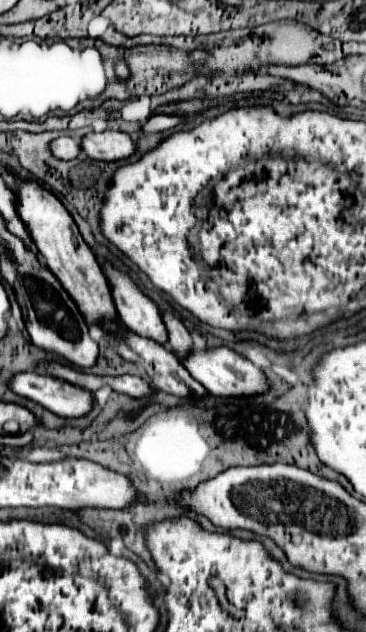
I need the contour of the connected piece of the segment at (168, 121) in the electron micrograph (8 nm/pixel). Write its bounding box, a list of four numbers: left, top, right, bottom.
[143,115,191,133]

